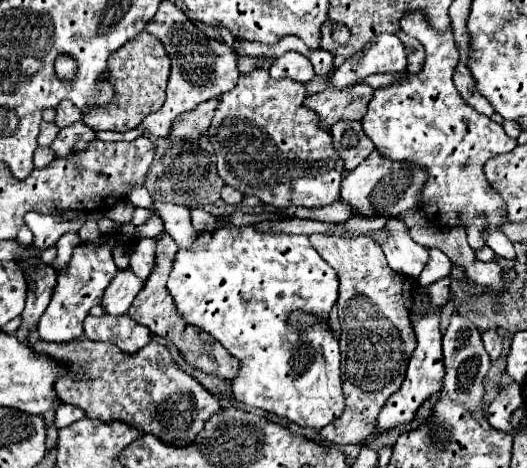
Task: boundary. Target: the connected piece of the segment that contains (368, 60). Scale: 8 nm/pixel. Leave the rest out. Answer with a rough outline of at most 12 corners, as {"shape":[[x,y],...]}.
{"shape":[[378,34],[330,76],[330,88],[404,70],[406,50]]}

